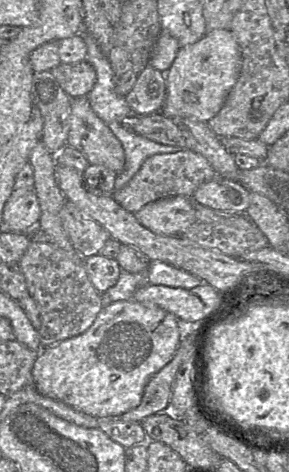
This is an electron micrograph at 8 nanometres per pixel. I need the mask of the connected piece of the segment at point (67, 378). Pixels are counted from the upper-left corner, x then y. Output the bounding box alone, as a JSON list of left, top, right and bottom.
[32,300,181,418]

